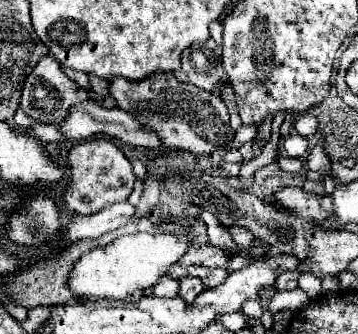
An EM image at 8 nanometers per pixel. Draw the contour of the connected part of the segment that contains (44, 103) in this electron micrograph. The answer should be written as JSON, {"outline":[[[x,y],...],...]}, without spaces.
{"outline":[[[46,55],[40,59],[40,63],[34,67],[34,71],[28,75],[26,83],[24,83],[24,89],[22,89],[22,99],[20,99],[20,109],[32,117],[34,121],[38,123],[62,123],[66,117],[68,117],[68,111],[70,107],[74,107],[76,103],[82,103],[82,101],[88,101],[90,95],[86,89],[82,89],[76,81],[68,79],[64,69],[60,67],[60,63]]]}

